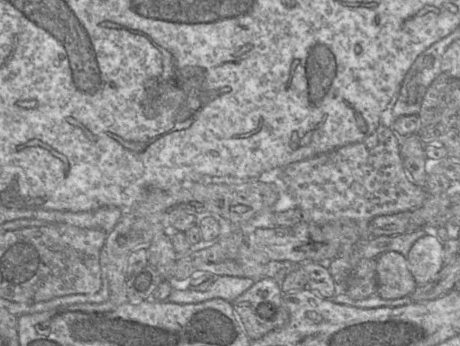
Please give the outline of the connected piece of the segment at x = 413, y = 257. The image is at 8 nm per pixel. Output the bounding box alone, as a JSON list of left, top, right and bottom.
[406,234,443,286]

